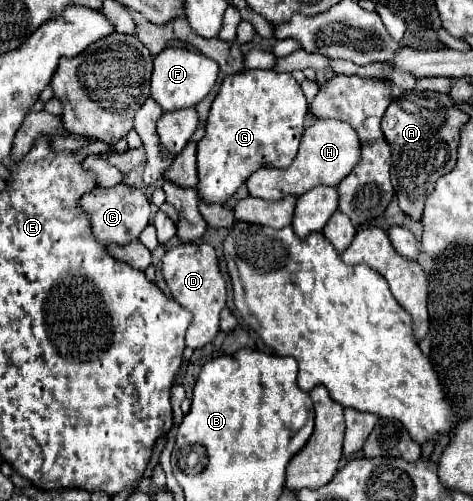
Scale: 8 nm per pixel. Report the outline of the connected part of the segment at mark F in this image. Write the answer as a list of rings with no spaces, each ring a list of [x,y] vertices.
[[[168,47],[154,59],[150,97],[162,107],[162,111],[176,111],[196,107],[214,87],[218,77],[218,63],[202,53],[194,53],[182,47]]]

